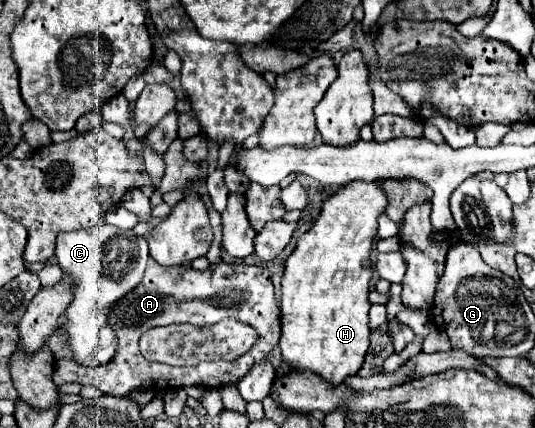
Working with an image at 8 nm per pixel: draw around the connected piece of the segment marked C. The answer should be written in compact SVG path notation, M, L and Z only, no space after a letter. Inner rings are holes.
M105 223L91 229L59 233L55 257L61 269L77 281L75 299L67 307L65 321L61 325L69 333L73 359L87 367L105 365L113 359L117 349L117 337L109 325L109 309L117 299L141 283L145 263L149 259L147 241L137 237L131 229L123 231Z

